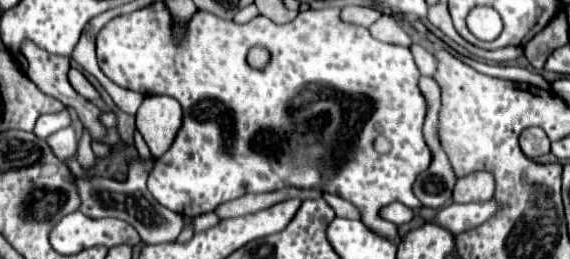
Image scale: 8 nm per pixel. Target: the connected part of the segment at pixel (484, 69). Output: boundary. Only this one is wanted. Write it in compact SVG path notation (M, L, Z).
M452 52L454 56L458 56L460 60L464 60L468 66L472 66L474 70L482 72L482 74L488 74L488 76L496 76L496 78L504 78L504 80L512 80L512 82L528 82L532 86L538 86L538 88L544 88L544 90L550 90L550 84L536 72L530 72L526 68L518 68L518 66L502 66L502 64L486 64L486 62L478 62L474 58L466 58L466 56L460 56L458 52Z

